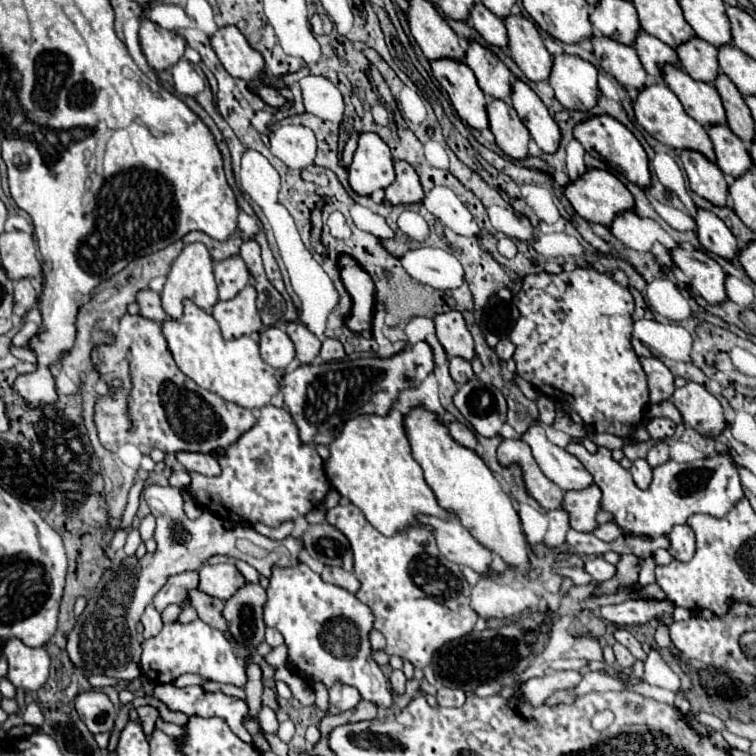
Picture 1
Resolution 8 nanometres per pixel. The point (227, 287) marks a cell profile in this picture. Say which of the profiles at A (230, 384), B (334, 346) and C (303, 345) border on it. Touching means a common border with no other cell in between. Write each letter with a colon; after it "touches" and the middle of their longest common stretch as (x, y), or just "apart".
A: apart
B: apart
C: apart

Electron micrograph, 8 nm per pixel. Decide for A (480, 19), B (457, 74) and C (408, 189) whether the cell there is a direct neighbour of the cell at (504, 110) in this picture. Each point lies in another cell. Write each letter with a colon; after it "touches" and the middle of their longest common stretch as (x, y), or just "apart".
A: apart
B: touches (486, 114)
C: apart

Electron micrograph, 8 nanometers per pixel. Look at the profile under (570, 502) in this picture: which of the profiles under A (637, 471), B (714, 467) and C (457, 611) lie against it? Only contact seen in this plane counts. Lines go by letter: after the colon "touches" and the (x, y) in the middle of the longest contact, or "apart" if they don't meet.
A: apart
B: touches (601, 493)
C: apart

